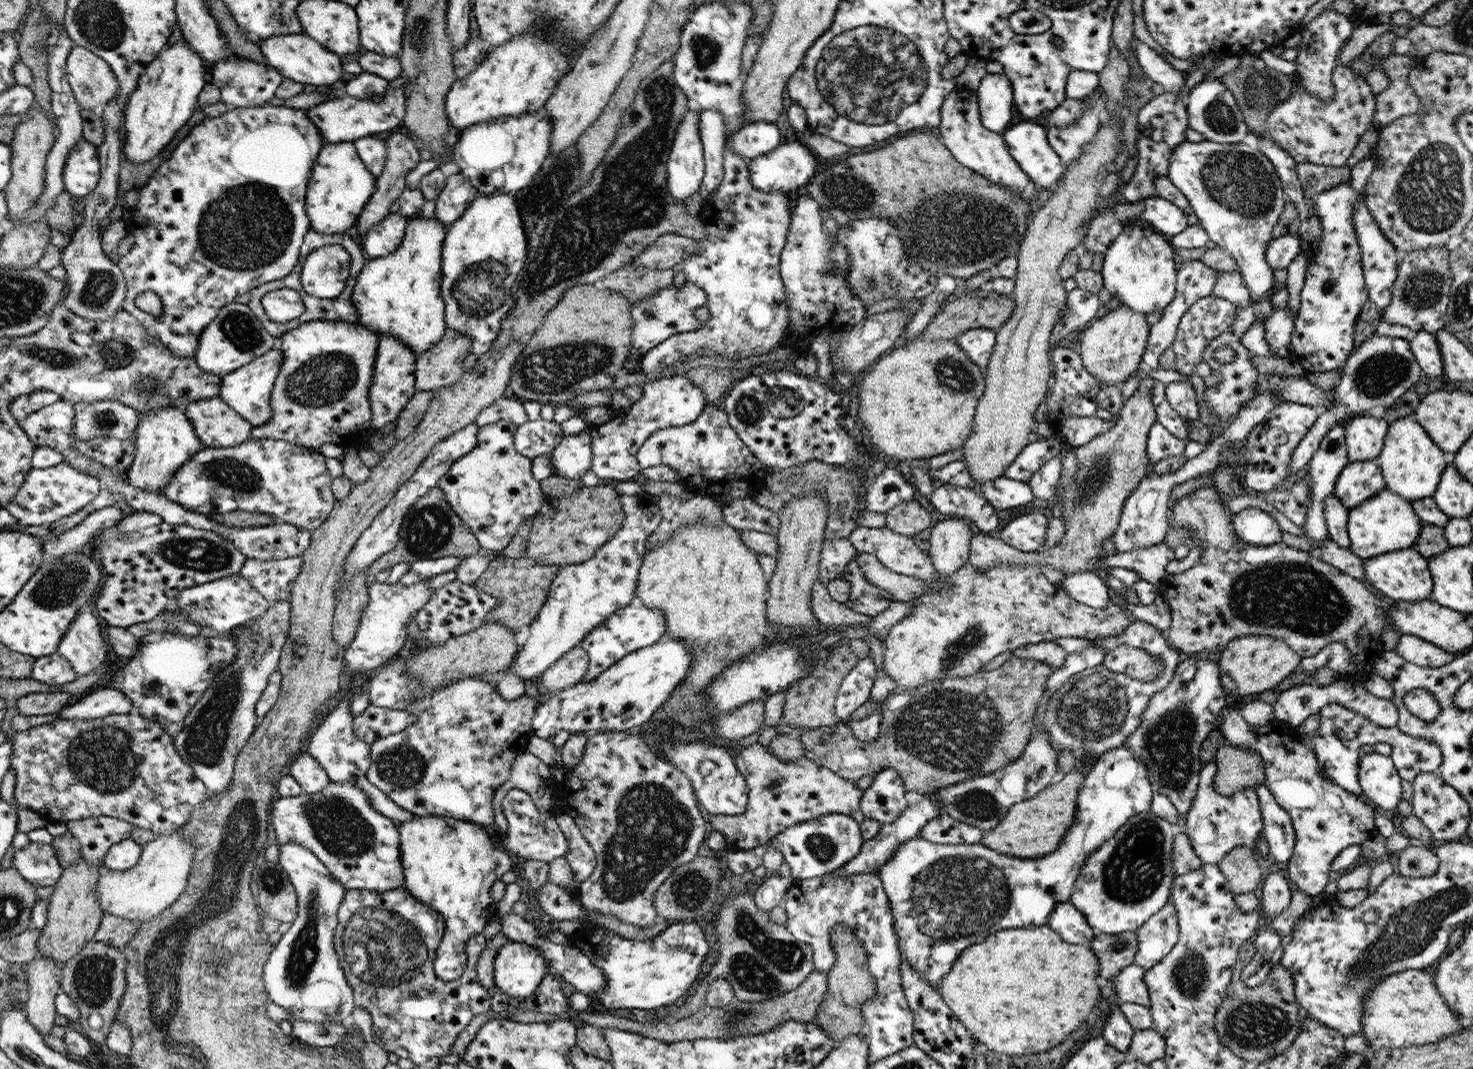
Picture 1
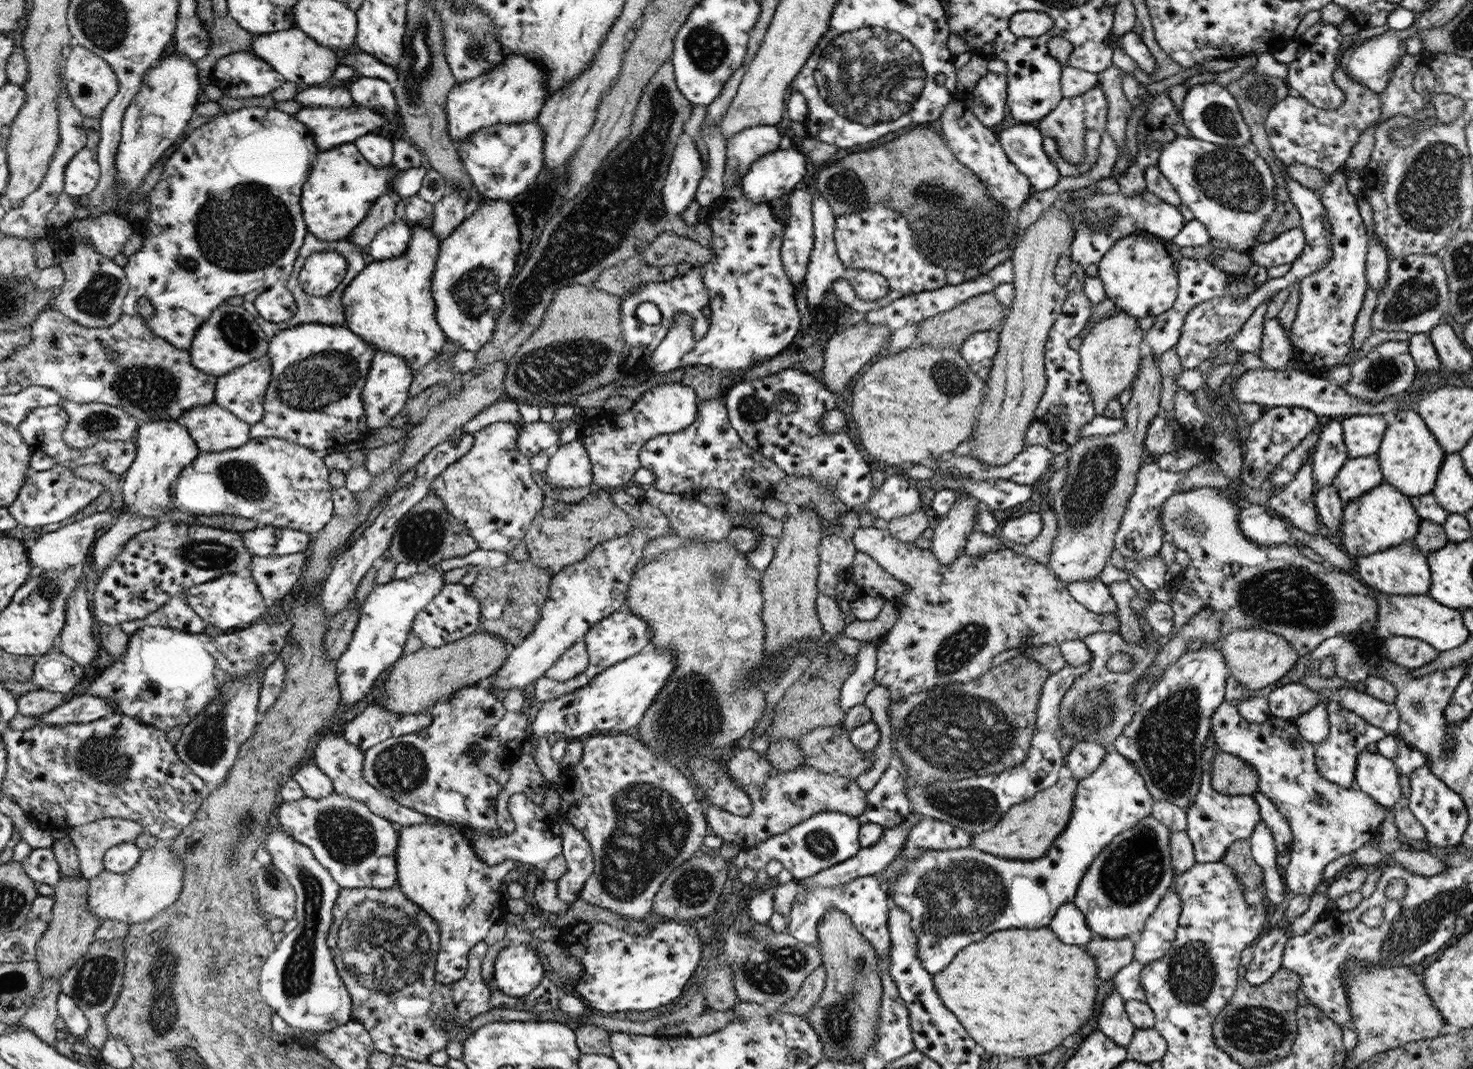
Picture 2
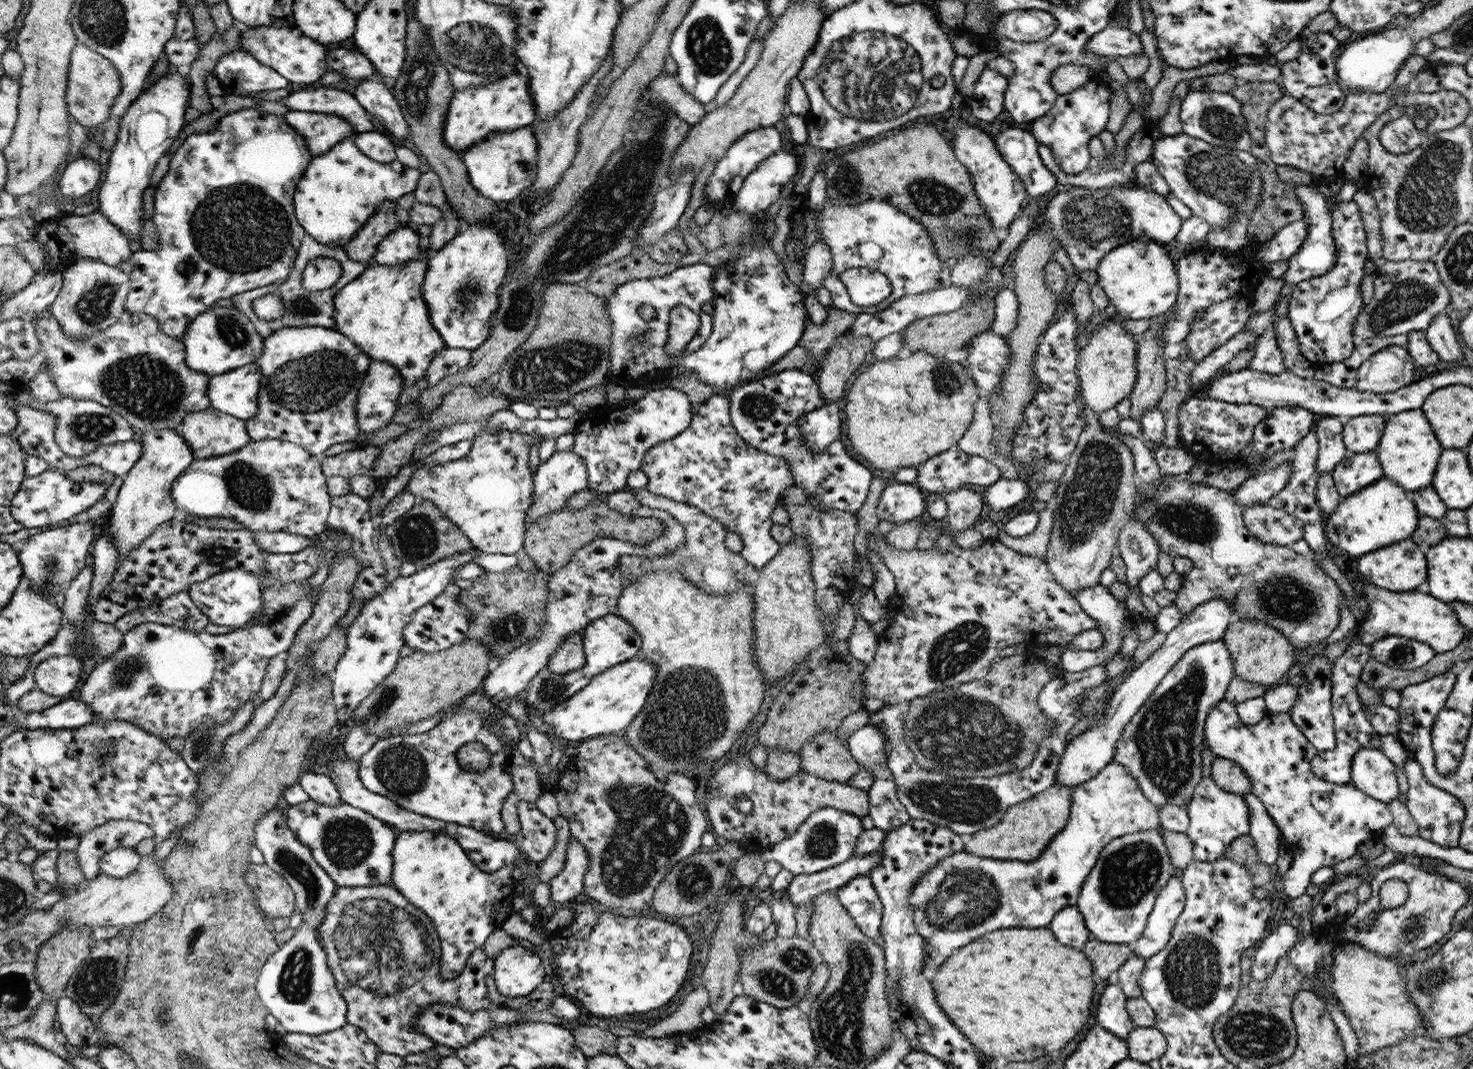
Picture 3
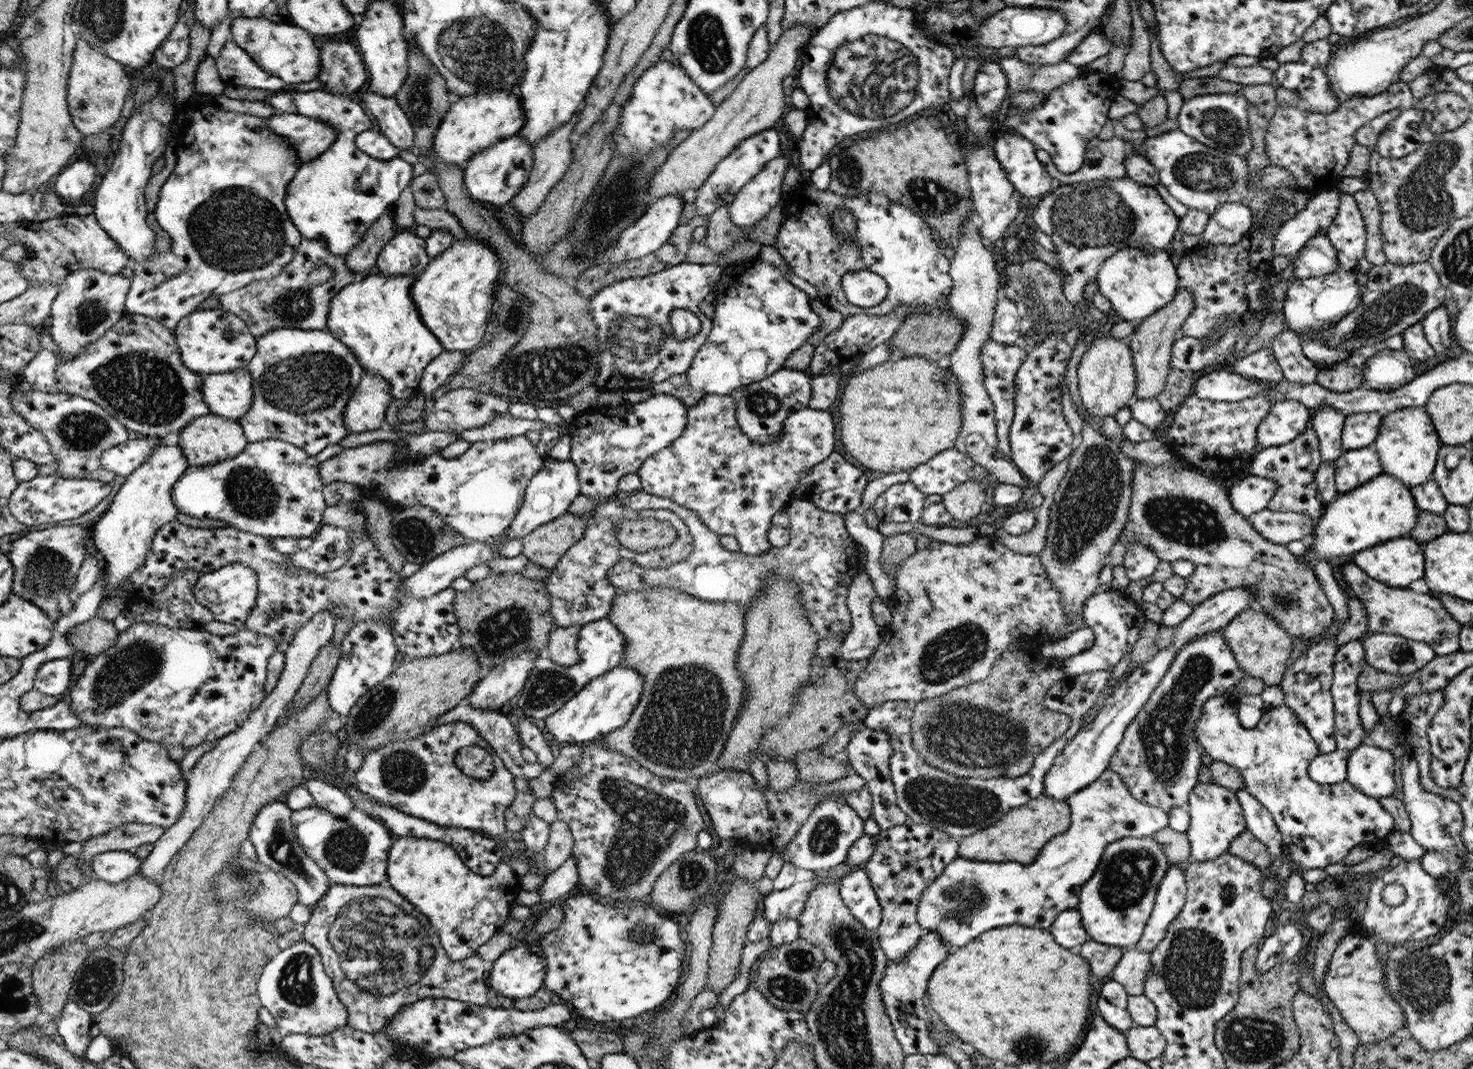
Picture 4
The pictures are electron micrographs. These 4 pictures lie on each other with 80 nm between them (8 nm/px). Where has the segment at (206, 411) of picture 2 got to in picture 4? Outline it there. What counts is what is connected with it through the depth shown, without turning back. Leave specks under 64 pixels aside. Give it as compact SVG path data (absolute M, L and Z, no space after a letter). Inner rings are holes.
M209 412L206 416L195 418L186 429L179 432L178 446L182 447L189 466L204 466L234 458L250 444L243 427L237 420L224 418Z

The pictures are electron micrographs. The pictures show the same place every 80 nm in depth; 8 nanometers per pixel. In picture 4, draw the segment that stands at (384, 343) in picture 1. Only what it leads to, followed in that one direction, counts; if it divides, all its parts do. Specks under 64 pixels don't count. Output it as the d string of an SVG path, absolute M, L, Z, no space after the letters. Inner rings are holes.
M364 374L346 410L347 429L352 433L384 427L386 409L394 399L392 386L377 374Z

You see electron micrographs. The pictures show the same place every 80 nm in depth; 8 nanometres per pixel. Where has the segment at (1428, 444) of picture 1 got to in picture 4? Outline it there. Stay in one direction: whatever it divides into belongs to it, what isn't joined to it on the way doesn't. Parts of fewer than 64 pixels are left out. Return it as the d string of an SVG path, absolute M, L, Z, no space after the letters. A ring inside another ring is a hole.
M1423 407L1401 408L1382 416L1378 436L1372 444L1378 453L1383 472L1410 488L1432 478L1441 445L1435 426Z

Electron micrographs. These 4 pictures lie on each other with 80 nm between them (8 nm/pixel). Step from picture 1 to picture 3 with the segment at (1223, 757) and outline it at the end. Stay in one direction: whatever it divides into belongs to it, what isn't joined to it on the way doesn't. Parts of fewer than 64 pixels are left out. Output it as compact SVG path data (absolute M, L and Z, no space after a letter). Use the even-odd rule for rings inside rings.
M1216 757L1212 765L1211 777L1222 790L1237 795L1251 792L1249 776L1233 760Z

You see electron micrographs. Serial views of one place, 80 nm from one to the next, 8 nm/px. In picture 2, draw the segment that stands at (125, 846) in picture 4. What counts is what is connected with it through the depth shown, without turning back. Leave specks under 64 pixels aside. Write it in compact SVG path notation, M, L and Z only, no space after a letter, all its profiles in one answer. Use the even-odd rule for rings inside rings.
M110 817L68 828L68 838L77 848L81 876L98 876L104 870L105 852L118 844L135 843L142 832L143 826L138 822Z

